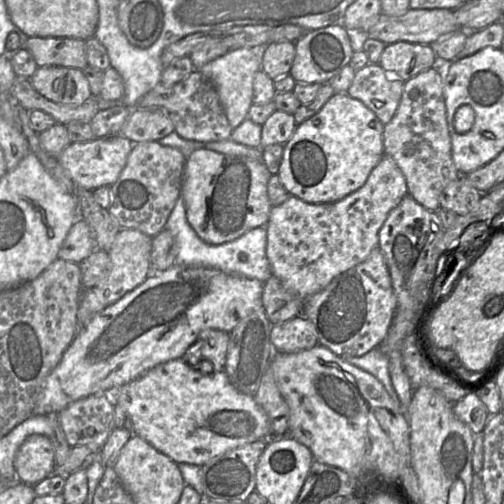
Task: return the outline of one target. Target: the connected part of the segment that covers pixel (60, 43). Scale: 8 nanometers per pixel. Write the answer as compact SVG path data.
M29 37L25 49L32 54L38 67L62 66L83 70L88 66L84 41L68 37Z

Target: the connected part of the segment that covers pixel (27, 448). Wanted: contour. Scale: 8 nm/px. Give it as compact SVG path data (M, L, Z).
M33 434L18 449L14 468L17 480L34 486L51 476L56 469L55 451L49 437Z

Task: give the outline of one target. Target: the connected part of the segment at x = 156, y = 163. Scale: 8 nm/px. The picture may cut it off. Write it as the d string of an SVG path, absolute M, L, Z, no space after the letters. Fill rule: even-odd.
M158 141L133 144L124 169L117 181L110 187L111 202L107 210L121 229L138 230L153 238L165 228L166 222L181 194L186 159L177 148L160 145Z

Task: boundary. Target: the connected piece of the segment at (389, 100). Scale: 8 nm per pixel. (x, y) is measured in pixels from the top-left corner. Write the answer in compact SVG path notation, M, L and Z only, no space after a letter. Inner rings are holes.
M368 63L355 71L347 94L365 104L382 123L389 123L399 106L404 81L387 73L378 63Z

